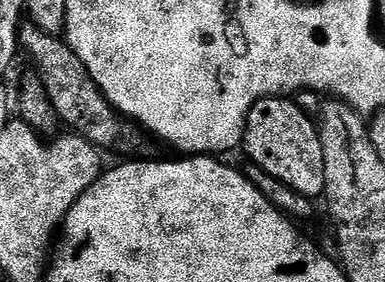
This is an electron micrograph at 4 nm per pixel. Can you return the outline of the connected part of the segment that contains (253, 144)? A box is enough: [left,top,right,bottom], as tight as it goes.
[243,97,325,197]

